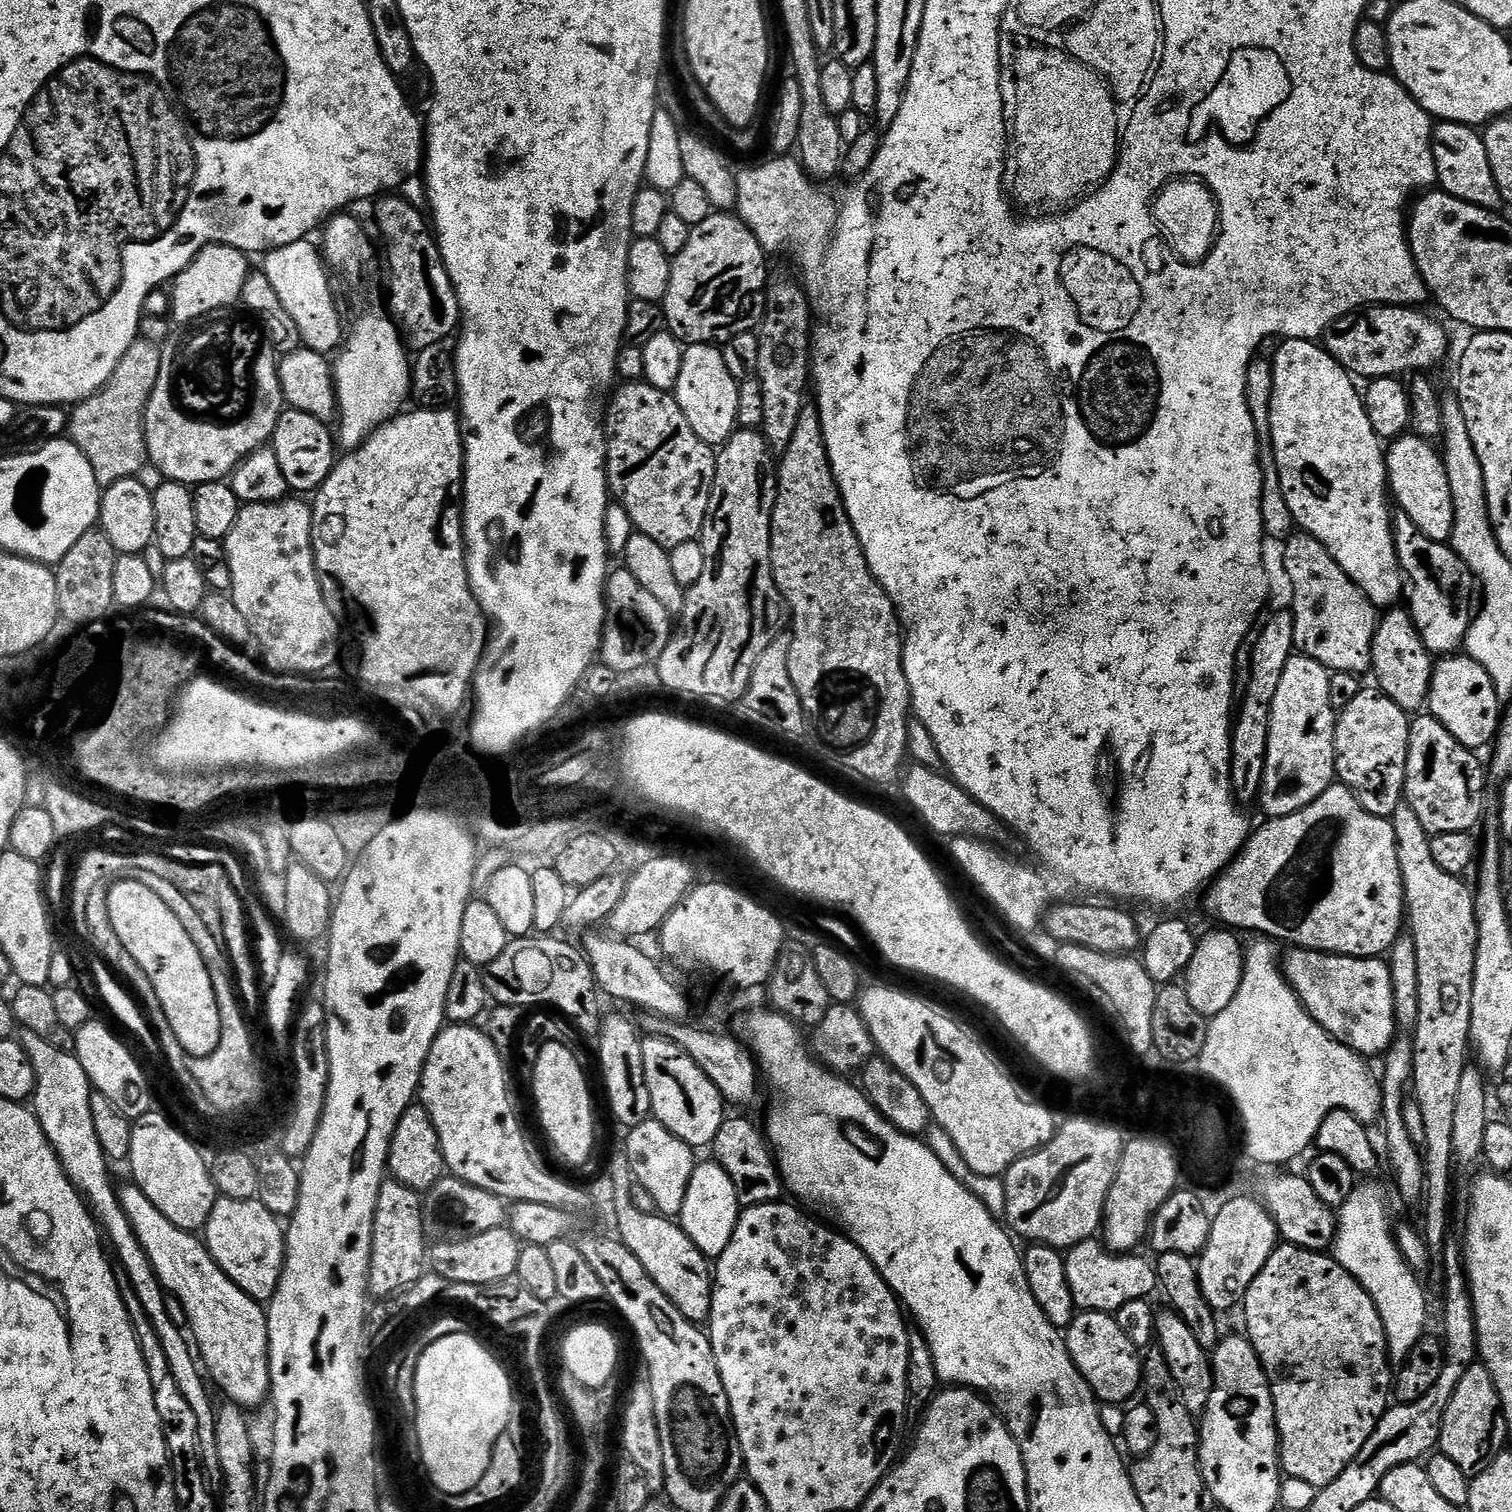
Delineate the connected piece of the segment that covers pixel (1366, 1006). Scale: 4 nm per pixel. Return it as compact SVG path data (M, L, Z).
M1293 947L1282 956L1282 971L1302 1006L1350 1050L1365 1058L1383 1057L1398 1035L1394 982L1383 959L1370 956L1337 956L1331 952L1311 952Z

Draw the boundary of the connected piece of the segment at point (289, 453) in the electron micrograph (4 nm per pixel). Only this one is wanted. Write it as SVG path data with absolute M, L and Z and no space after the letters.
M288 408L280 415L270 447L278 458L278 466L286 477L289 489L296 494L315 493L322 482L326 482L338 459L338 444L333 429L314 418L314 414L302 414L302 410L297 408Z

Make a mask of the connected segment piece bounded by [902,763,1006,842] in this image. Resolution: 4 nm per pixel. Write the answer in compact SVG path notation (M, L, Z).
M913 763L911 767L902 776L904 800L938 835L985 842L997 842L996 840L1003 838L1004 832L1006 833L1004 821L999 820L986 806L979 804L973 796L969 796L967 790L960 787L955 780L917 763Z

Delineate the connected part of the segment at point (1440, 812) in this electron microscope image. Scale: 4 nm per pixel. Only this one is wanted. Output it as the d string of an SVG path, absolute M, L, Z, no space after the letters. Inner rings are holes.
M1420 714L1415 717L1408 725L1408 757L1406 758L1406 778L1404 779L1404 794L1406 802L1414 810L1414 814L1418 814L1419 821L1422 826L1426 826L1426 830L1432 836L1438 834L1454 834L1455 832L1472 832L1475 824L1479 822L1480 815L1484 812L1484 772L1486 776L1486 768L1480 765L1480 760L1473 749L1462 746L1454 738L1454 734L1450 734L1450 730L1446 730L1446 726L1442 726L1442 722L1438 722L1431 714Z

